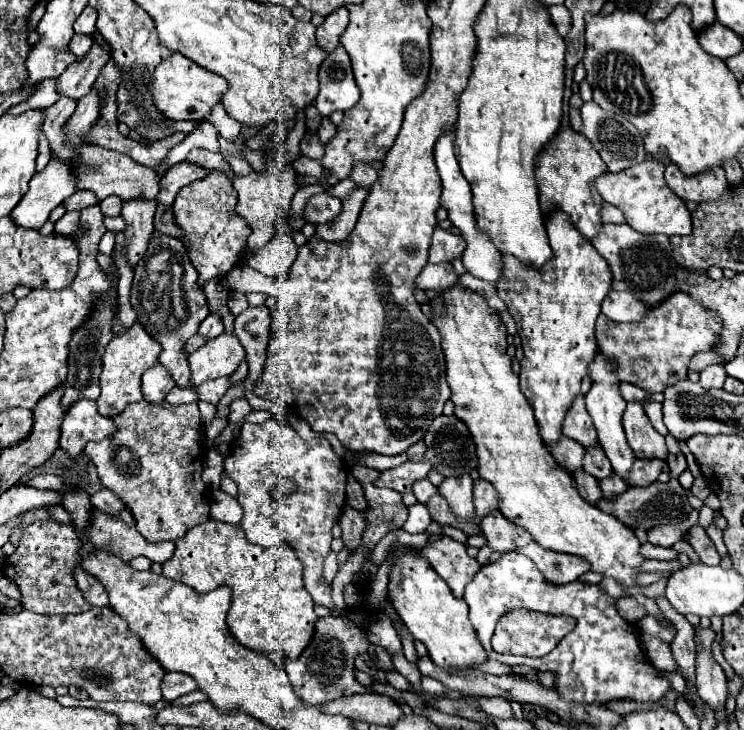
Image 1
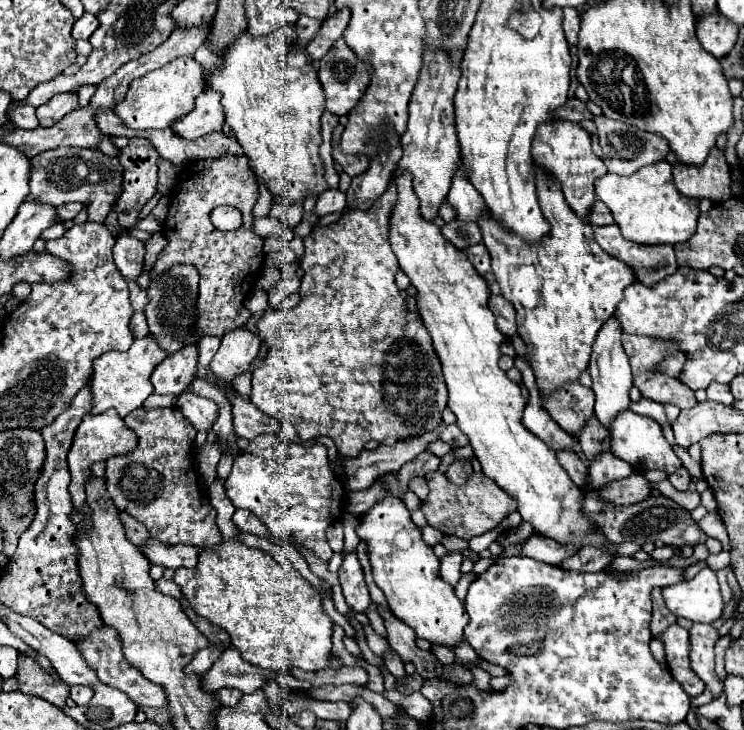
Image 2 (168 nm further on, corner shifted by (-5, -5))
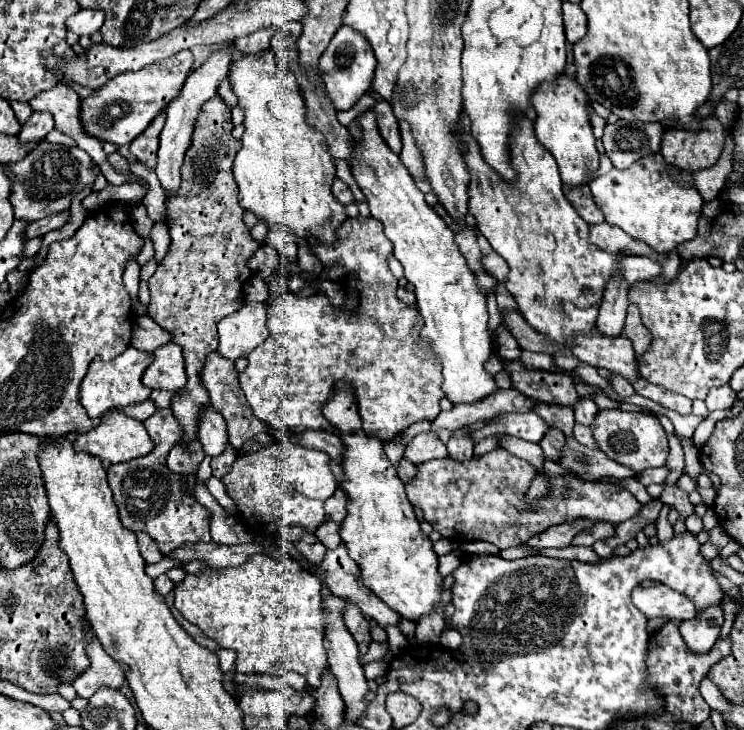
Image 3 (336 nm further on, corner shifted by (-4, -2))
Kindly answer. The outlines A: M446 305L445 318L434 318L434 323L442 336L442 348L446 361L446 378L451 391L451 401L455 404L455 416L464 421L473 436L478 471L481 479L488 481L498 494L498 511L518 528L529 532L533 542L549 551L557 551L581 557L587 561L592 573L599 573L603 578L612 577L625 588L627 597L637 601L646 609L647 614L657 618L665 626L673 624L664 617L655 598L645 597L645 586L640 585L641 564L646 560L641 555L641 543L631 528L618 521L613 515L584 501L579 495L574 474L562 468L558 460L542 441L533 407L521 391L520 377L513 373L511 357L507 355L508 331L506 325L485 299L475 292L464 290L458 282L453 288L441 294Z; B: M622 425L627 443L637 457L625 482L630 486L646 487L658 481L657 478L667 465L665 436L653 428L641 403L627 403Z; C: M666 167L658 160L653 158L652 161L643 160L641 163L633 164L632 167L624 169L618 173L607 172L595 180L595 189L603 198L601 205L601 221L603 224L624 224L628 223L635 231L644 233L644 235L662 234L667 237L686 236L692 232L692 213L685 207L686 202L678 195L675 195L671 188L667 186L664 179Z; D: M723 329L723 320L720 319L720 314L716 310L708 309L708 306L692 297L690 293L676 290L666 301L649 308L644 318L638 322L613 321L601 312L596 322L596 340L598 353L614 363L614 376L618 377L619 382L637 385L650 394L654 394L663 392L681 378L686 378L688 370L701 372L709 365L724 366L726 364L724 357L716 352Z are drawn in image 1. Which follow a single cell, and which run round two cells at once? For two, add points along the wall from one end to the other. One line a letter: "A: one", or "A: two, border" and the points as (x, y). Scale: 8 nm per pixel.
A: one
B: two, border (637, 458), (656, 457), (665, 459)
C: two, border (604, 202), (610, 202), (616, 206), (626, 222)
D: two, border (715, 350), (697, 352), (688, 362), (689, 369)

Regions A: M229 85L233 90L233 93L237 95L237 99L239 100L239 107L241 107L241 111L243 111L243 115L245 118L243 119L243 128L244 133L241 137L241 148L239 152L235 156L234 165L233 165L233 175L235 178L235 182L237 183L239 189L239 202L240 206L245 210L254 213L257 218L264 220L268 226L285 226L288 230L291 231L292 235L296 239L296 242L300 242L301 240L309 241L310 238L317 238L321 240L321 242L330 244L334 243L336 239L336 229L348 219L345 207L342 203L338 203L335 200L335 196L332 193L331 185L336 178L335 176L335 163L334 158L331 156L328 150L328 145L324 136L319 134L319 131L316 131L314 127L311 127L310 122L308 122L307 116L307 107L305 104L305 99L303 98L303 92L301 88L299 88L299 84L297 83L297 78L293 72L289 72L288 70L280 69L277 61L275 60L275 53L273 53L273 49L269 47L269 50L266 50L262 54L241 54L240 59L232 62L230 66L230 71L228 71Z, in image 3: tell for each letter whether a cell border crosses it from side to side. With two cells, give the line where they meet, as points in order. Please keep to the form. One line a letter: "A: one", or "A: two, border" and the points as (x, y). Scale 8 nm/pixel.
A: one

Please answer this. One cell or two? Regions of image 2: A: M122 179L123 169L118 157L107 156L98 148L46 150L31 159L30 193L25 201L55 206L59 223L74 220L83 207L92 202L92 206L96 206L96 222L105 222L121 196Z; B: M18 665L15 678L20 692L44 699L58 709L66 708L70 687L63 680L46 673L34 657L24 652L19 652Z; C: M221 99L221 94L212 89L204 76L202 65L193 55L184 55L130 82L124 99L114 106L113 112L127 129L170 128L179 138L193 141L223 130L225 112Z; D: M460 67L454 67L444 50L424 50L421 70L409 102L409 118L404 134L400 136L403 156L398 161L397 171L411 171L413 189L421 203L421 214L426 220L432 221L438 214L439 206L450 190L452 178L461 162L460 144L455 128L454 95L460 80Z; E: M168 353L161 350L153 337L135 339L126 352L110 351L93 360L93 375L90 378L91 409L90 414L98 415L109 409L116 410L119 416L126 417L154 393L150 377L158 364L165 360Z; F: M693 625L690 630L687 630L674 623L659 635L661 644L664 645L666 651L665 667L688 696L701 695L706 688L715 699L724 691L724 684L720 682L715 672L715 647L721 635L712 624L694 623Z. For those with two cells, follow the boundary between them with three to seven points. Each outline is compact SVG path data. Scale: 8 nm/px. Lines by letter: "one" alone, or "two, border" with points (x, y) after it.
A: two, border (84, 205), (81, 202), (69, 201), (55, 207)
B: one
C: two, border (204, 76), (204, 87), (194, 99), (193, 107), (173, 121), (170, 127)
D: one
E: one
F: two, border (688, 630), (690, 667), (704, 683), (705, 687)

